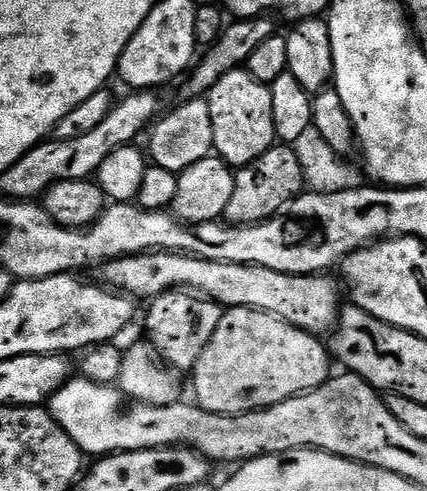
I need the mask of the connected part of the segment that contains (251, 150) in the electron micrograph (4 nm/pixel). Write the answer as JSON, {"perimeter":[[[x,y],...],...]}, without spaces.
{"perimeter":[[[237,68],[208,93],[210,109],[212,110],[212,138],[214,152],[229,162],[230,167],[237,170],[245,164],[251,164],[260,154],[273,148],[276,143],[274,123],[272,122],[272,94],[269,84],[256,82],[252,74]]]}

